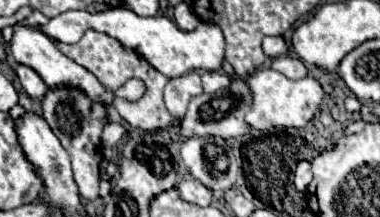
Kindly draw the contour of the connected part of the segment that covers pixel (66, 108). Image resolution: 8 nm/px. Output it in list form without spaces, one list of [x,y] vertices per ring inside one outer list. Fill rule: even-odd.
[[[50,89],[46,97],[42,99],[42,109],[44,109],[44,119],[52,127],[54,135],[60,139],[64,149],[72,157],[72,169],[74,169],[74,179],[80,187],[80,195],[84,199],[94,201],[98,197],[98,183],[100,183],[100,171],[98,165],[102,161],[102,129],[104,129],[104,119],[106,111],[102,105],[92,103],[82,91],[74,89]]]

